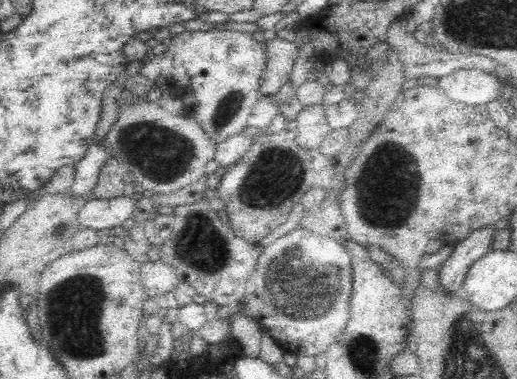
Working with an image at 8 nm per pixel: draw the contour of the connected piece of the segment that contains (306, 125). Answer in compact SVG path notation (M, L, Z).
M303 106L297 117L297 139L305 149L319 149L325 136L330 133L331 125L327 123L326 114L323 113L324 106Z

